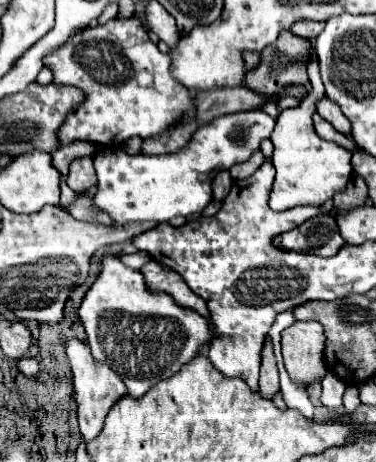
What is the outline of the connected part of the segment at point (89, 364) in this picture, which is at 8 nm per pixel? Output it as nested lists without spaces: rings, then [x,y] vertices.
[[[70,338],[66,344],[66,356],[70,360],[72,374],[74,374],[74,392],[76,392],[76,404],[78,404],[80,432],[82,432],[84,440],[90,442],[102,430],[102,424],[104,424],[108,410],[112,408],[112,404],[118,398],[122,398],[126,394],[126,388],[112,368],[108,368],[106,364],[94,364],[94,360],[90,356],[90,348],[86,342]]]

